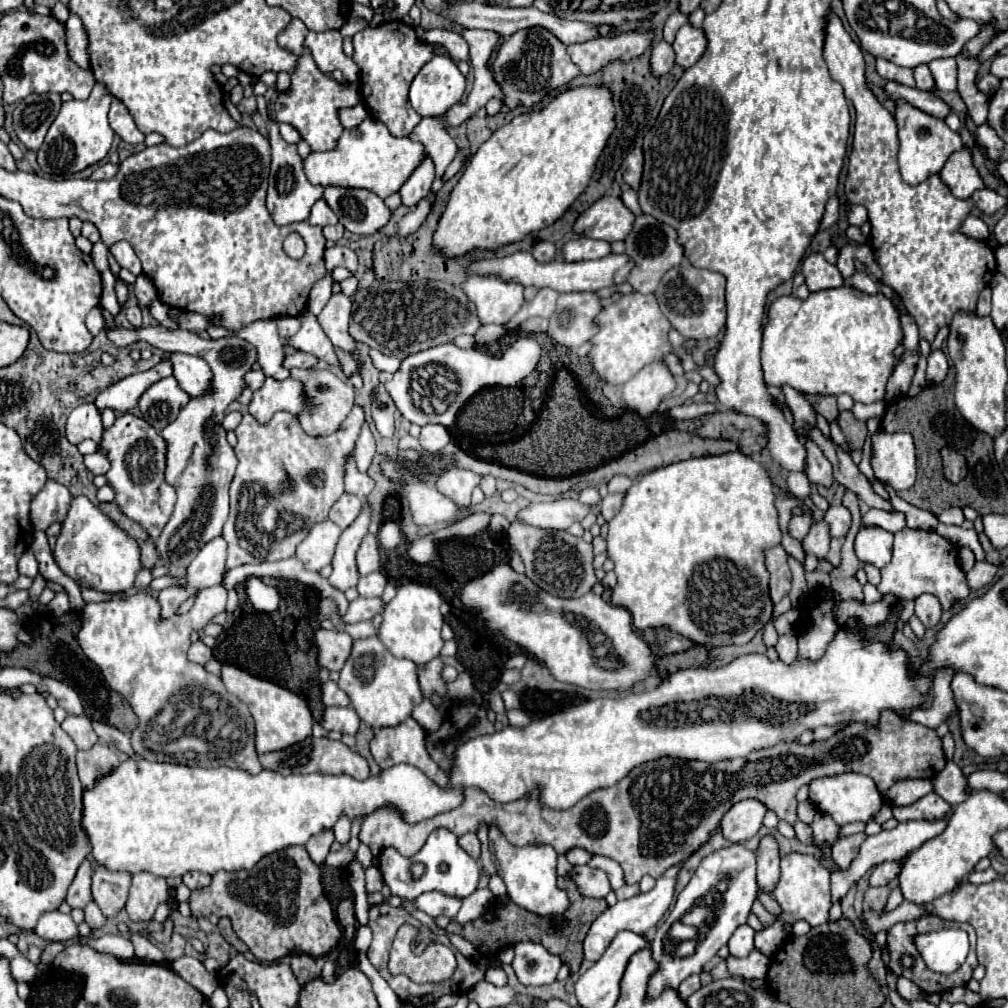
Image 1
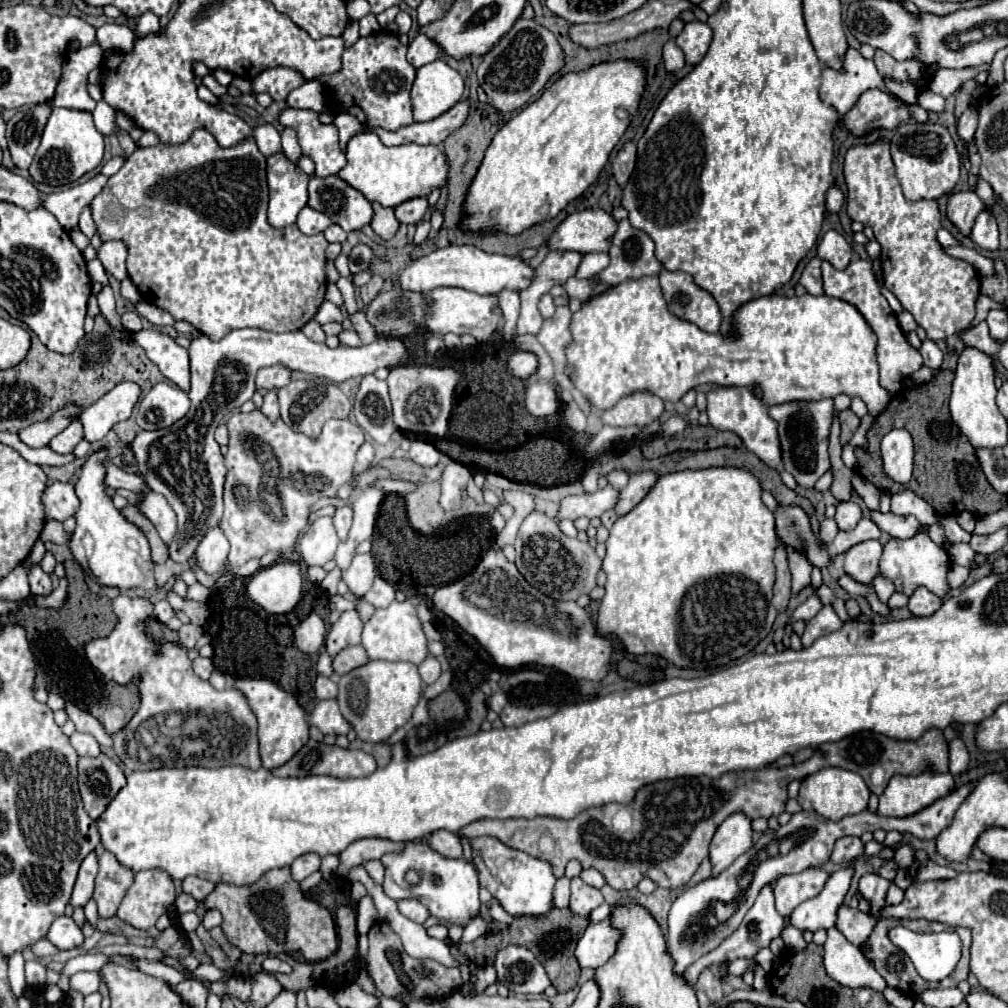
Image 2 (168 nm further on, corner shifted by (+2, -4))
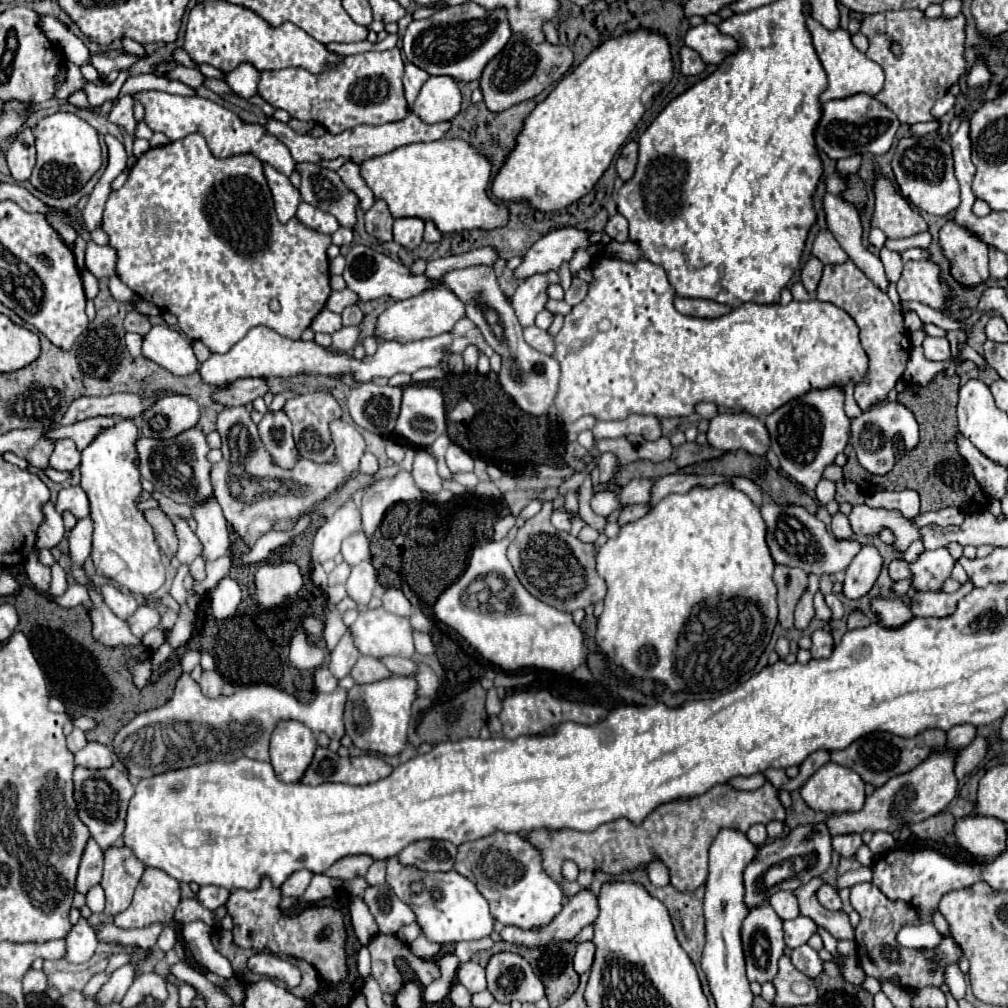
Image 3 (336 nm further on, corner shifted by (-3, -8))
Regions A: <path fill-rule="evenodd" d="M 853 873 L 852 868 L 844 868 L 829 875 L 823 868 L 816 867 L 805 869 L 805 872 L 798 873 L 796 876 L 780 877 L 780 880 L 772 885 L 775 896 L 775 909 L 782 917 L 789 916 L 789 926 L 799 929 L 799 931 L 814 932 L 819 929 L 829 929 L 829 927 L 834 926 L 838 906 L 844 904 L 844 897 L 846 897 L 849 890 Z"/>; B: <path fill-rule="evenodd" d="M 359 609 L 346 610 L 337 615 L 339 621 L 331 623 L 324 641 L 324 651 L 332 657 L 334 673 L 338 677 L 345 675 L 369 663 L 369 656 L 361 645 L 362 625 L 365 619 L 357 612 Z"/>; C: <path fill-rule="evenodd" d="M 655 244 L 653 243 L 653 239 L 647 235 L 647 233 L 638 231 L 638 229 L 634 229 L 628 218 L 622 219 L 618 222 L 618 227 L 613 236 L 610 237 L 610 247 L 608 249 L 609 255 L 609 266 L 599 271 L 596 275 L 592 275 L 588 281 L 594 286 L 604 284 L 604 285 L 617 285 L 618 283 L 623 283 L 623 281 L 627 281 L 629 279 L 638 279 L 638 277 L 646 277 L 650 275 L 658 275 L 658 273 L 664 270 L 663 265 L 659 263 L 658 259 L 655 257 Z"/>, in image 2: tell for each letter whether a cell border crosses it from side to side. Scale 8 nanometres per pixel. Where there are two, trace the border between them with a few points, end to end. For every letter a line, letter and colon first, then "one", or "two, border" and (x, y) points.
A: two, border (830, 875), (824, 886), (815, 896), (801, 902), (789, 915)
B: two, border (360, 644), (343, 648), (332, 658)
C: one

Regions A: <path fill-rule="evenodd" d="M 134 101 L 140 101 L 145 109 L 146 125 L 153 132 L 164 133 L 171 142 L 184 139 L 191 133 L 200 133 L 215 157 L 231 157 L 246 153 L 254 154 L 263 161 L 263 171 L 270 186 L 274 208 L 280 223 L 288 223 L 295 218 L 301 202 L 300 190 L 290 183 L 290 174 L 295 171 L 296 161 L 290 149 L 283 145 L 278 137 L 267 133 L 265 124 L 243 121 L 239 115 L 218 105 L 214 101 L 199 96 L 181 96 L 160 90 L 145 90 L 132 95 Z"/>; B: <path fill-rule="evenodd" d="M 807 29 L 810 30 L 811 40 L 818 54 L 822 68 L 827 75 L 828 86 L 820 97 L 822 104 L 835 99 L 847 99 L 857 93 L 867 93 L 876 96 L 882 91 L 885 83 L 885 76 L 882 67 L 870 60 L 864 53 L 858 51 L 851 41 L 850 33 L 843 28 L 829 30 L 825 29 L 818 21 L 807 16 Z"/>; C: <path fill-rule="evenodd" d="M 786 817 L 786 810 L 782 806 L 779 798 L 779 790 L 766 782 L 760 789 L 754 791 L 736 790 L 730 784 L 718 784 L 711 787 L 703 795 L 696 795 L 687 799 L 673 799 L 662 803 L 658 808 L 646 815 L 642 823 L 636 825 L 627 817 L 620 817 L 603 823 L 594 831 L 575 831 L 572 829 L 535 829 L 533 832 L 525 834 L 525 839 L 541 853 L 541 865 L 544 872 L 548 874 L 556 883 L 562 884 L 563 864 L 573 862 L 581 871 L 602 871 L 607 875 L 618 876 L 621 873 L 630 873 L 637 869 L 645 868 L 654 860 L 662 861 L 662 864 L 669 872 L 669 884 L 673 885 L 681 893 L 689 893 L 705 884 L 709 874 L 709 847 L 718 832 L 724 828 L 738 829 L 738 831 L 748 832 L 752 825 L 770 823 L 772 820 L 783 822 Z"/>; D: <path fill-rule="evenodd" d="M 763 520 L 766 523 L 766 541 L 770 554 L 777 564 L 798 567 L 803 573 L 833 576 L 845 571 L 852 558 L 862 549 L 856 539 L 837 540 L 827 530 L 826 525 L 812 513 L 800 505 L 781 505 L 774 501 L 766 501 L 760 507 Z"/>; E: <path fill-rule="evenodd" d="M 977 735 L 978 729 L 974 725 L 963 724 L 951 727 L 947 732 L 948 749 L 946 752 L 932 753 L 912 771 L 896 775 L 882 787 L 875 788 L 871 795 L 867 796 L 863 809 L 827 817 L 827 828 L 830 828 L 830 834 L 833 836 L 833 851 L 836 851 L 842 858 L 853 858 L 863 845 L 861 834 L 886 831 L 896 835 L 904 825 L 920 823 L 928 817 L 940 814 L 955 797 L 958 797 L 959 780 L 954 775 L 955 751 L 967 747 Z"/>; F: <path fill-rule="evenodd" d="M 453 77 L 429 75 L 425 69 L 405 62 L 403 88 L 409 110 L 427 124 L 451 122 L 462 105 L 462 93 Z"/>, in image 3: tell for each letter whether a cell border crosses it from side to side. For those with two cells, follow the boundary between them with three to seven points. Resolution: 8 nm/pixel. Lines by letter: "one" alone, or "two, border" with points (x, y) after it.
A: two, border (264, 164), (271, 164), (278, 171), (288, 176)
B: one
C: one
D: one
E: two, border (860, 834), (858, 832), (850, 832), (833, 836)
F: two, border (431, 75), (417, 91), (411, 110)

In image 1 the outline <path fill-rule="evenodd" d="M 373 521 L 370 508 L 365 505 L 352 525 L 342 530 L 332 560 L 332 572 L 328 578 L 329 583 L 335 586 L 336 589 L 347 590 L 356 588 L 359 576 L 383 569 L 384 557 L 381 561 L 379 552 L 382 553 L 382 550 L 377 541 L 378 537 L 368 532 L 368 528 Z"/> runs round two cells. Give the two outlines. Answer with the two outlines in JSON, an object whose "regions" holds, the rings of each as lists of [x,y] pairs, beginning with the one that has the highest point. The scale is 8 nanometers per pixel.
{"regions":[[[[365,505],[352,525],[342,530],[332,560],[332,572],[328,578],[336,589],[356,588],[360,576],[356,554],[373,521],[370,508]]],[[[367,532],[365,538],[363,538],[360,543],[359,550],[356,554],[356,565],[360,576],[374,573],[374,571],[381,571],[383,569],[384,557],[381,561],[379,552],[382,553],[382,550],[377,538],[377,536]]]]}

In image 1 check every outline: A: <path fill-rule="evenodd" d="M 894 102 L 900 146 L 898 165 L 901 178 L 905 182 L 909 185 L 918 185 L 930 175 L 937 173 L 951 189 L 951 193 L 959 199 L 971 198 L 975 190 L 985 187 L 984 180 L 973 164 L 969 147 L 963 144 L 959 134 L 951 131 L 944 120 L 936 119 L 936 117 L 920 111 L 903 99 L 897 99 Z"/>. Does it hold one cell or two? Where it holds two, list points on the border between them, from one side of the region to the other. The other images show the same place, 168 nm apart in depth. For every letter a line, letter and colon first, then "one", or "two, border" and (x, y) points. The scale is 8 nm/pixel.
A: two, border (963, 144), (946, 159), (940, 168), (940, 173)

